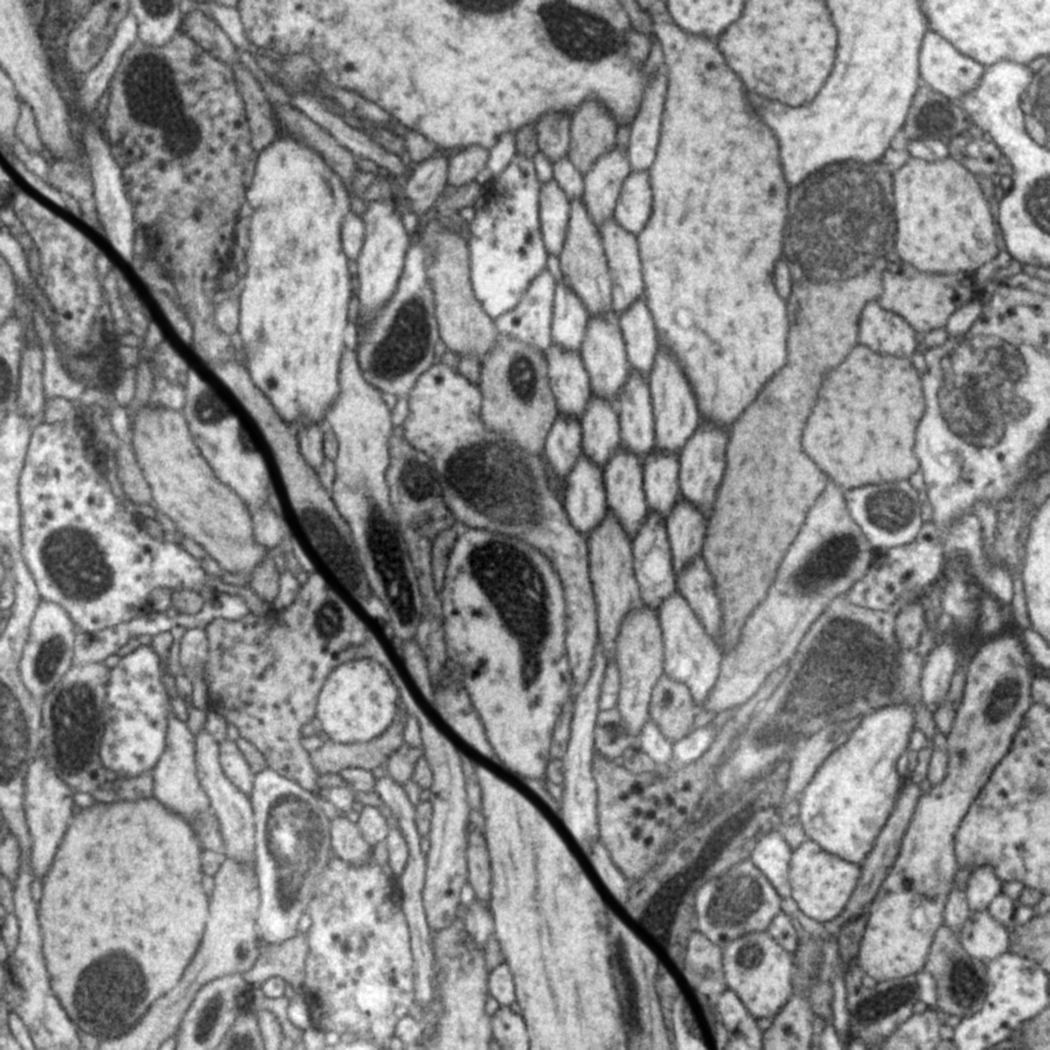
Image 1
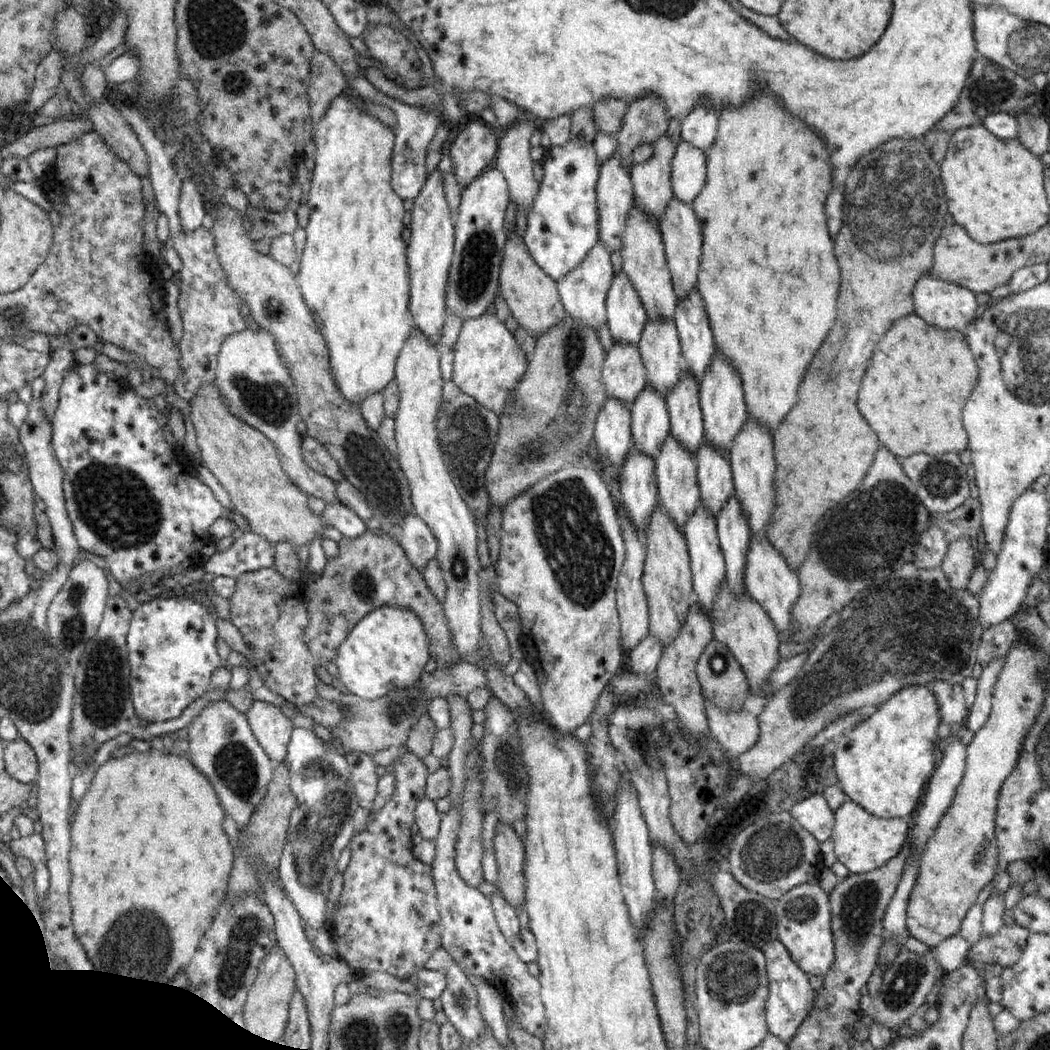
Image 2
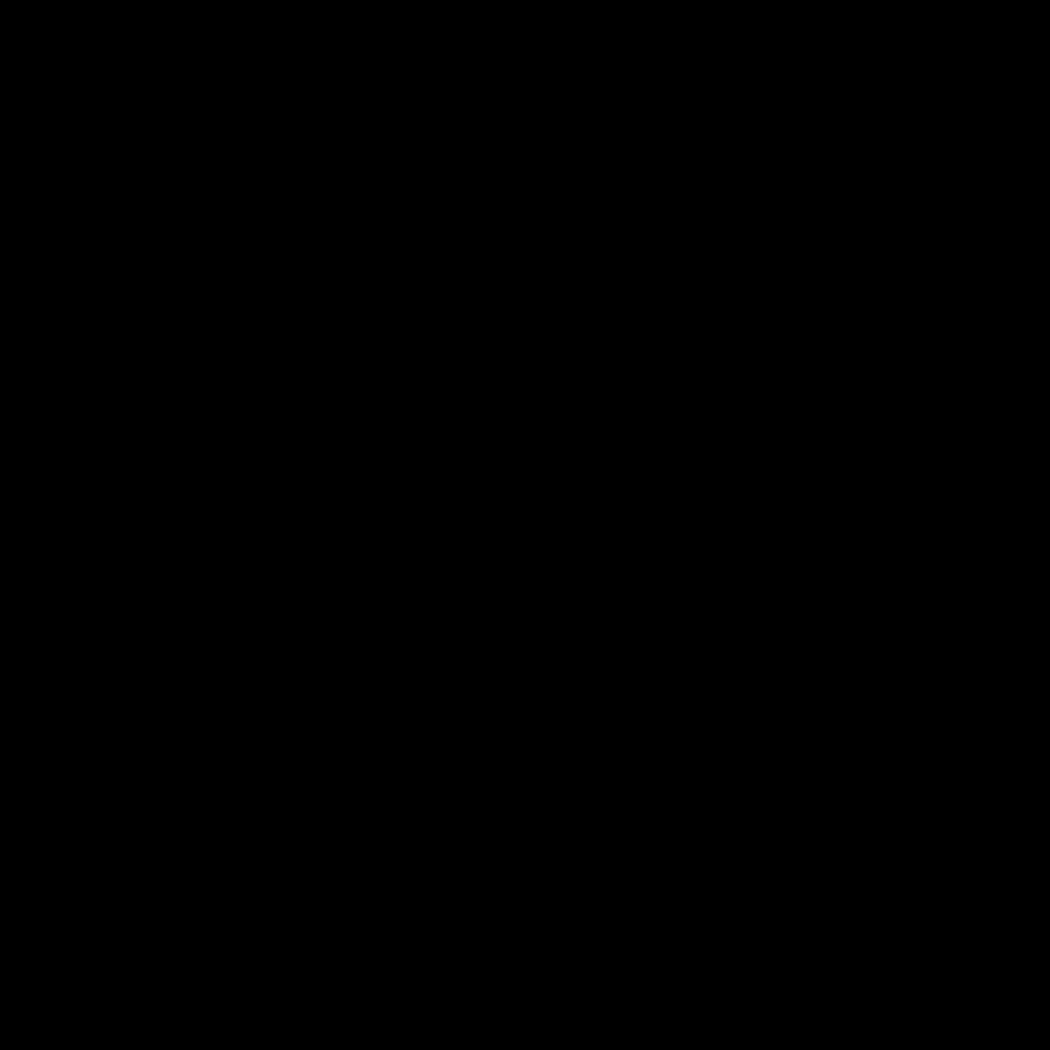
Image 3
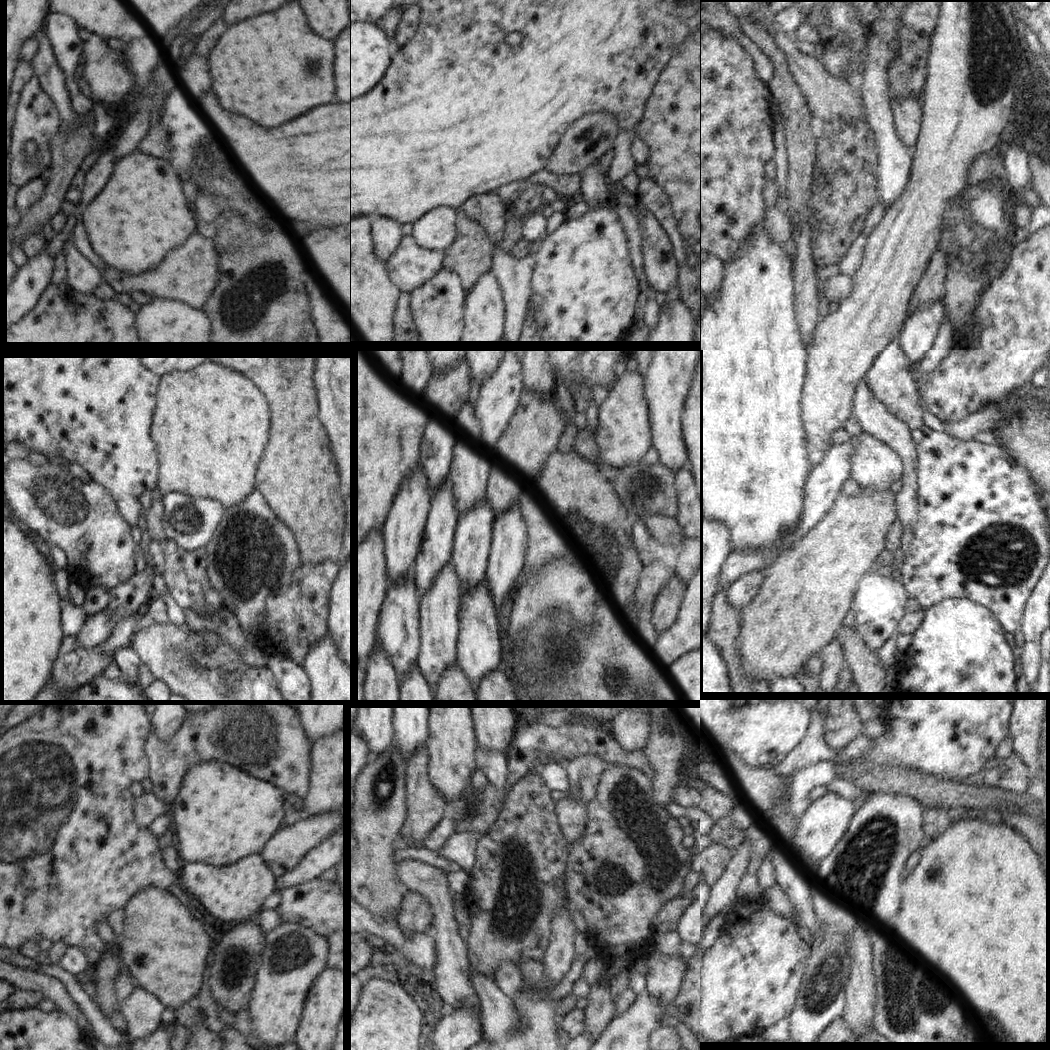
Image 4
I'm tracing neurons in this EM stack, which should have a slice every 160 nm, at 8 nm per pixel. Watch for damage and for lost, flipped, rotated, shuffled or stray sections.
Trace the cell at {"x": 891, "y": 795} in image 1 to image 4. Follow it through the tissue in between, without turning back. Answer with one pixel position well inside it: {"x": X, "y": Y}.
{"x": 225, "y": 816}

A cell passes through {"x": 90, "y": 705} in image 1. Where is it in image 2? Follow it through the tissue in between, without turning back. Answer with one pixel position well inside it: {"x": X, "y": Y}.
{"x": 102, "y": 711}

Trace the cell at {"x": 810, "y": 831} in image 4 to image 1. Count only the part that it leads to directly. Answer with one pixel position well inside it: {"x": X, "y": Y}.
{"x": 233, "y": 765}

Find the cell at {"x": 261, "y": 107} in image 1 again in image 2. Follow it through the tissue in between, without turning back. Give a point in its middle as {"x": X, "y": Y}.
{"x": 326, "y": 81}

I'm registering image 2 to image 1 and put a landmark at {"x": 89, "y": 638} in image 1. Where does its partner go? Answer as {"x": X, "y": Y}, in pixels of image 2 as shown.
{"x": 128, "y": 583}

